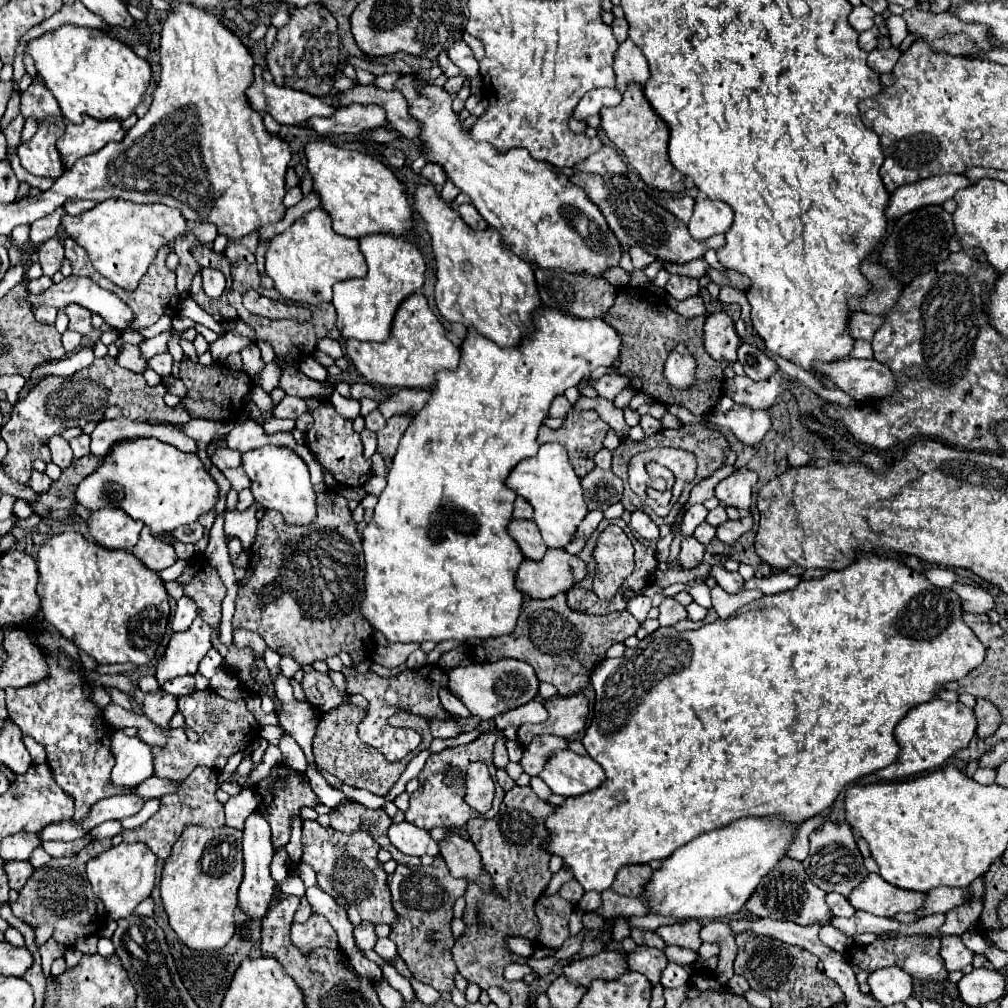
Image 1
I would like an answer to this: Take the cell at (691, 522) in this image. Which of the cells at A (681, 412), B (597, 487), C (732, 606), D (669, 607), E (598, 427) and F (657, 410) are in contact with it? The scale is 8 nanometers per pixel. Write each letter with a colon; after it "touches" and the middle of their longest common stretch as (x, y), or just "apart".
A: apart
B: apart
C: apart
D: apart
E: apart
F: apart

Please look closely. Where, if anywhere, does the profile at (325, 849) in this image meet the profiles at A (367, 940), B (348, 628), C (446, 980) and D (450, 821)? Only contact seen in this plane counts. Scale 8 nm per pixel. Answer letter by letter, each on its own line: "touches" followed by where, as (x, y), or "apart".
A: touches (365, 921)
B: apart
C: touches (389, 899)
D: apart

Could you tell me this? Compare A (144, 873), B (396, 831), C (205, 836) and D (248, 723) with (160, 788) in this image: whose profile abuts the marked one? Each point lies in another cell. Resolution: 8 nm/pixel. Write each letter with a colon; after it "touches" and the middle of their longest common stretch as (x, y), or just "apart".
A: apart
B: apart
C: apart
D: touches (166, 778)

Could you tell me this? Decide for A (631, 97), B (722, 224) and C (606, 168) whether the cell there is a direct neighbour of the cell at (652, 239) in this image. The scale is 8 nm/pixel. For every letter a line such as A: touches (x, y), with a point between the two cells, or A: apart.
A: touches (638, 176)
B: touches (703, 239)
C: touches (601, 176)

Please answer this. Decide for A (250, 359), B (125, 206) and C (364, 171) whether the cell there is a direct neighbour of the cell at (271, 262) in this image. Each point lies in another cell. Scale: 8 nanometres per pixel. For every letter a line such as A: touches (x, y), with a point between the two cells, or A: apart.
A: apart
B: apart
C: touches (332, 228)

